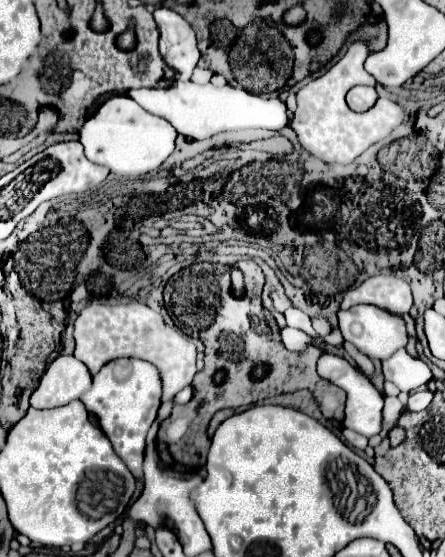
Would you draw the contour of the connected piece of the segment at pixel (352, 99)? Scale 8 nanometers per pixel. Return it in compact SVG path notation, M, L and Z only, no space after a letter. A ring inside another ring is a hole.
M355 86L347 94L347 104L355 112L365 112L365 110L375 106L377 98L379 96L377 96L375 88L371 88L371 86Z

